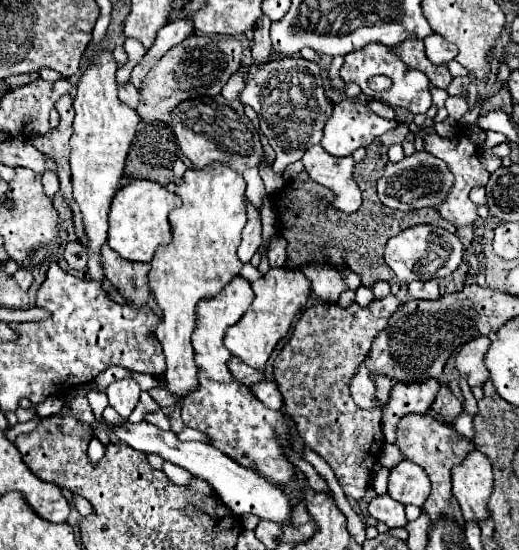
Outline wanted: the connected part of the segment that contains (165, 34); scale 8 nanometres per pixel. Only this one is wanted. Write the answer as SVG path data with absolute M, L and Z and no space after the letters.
M173 21L173 23L167 23L165 27L159 29L157 33L157 41L153 43L153 47L147 51L147 55L143 57L143 61L133 69L131 73L131 83L135 87L139 87L141 79L149 73L149 69L169 51L169 47L173 45L179 45L189 33L193 33L195 29L187 23L187 21Z

